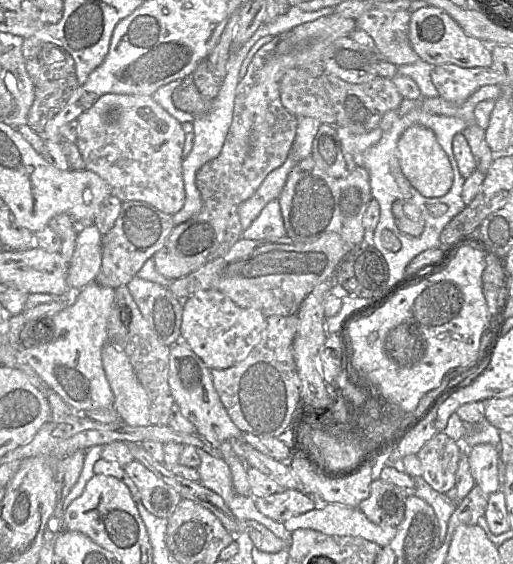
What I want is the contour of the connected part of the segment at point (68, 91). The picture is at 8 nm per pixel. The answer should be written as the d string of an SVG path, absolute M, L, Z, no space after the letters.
M34 36L24 38L22 53L27 72L34 85L34 100L28 112L26 125L36 133L42 134L46 124L62 110L79 86L75 64L62 46L51 43L51 39L49 42Z

